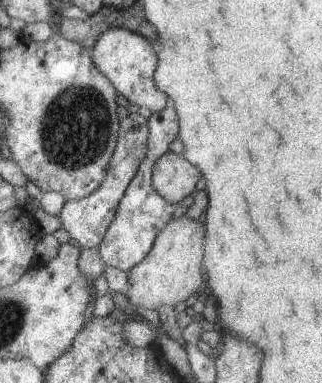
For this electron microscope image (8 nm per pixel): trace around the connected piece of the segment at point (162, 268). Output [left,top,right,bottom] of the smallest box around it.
[123,214,205,310]

